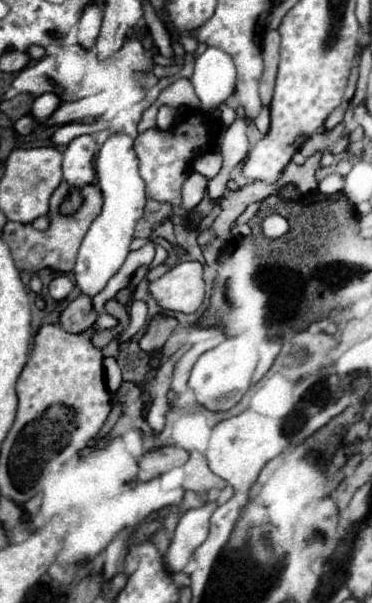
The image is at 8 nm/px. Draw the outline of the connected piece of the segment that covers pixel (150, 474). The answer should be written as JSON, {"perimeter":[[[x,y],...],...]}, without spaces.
{"perimeter":[[[163,447],[151,453],[145,453],[139,459],[139,473],[137,473],[137,481],[151,481],[159,475],[163,475],[165,471],[183,465],[189,459],[189,453],[181,447]]]}

